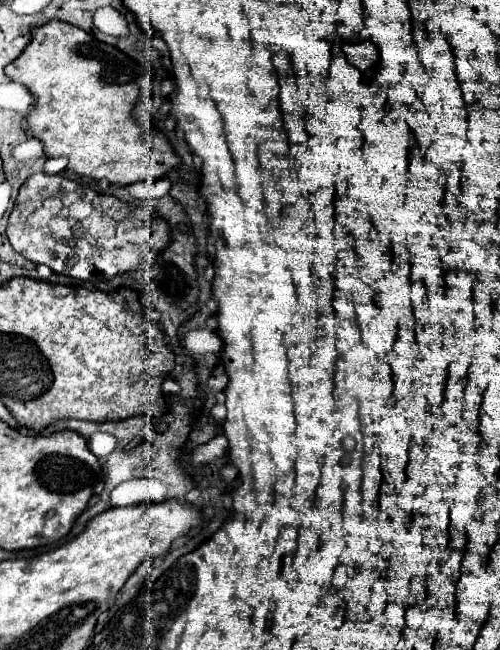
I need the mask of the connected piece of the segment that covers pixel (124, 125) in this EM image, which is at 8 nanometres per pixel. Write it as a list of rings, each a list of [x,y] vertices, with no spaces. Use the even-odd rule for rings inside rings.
[[[48,22],[36,30],[32,30],[32,42],[14,60],[12,66],[6,66],[6,74],[30,88],[36,96],[36,106],[28,114],[28,126],[32,136],[44,142],[44,152],[48,158],[66,156],[68,170],[90,176],[104,178],[112,184],[128,186],[142,180],[158,180],[164,178],[170,170],[180,168],[182,160],[176,156],[168,138],[153,128],[152,116],[145,113],[145,126],[136,122],[132,110],[138,106],[140,98],[150,98],[150,90],[146,92],[138,80],[142,80],[140,64],[126,56],[122,50],[96,40],[92,34],[62,22]]]

